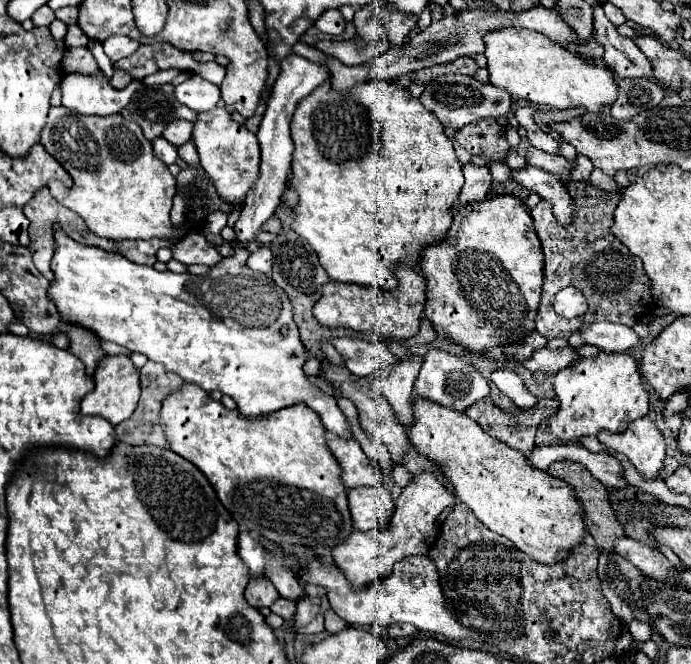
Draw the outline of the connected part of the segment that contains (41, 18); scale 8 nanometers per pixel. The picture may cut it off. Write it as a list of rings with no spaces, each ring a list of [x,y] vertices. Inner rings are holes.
[[[42,6],[34,12],[32,22],[34,22],[34,26],[50,26],[54,22],[54,12],[48,6]]]

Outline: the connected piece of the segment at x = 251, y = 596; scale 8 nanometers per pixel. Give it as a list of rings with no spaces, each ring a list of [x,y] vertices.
[[[258,578],[258,580],[250,580],[248,588],[246,588],[246,600],[250,606],[254,608],[262,608],[262,606],[272,606],[274,600],[278,600],[278,590],[272,586],[272,582],[266,578]]]

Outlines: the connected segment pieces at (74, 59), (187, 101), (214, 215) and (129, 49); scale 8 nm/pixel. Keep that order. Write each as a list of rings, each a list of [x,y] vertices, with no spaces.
[[[68,48],[62,58],[64,74],[88,74],[94,76],[100,72],[92,52],[88,48]]]
[[[192,74],[186,82],[178,84],[174,88],[174,94],[180,104],[192,108],[194,112],[208,112],[220,100],[220,88],[198,74]]]
[[[220,210],[212,212],[207,217],[207,229],[213,234],[219,234],[221,230],[226,226],[228,216],[228,214]]]
[[[110,36],[104,40],[104,52],[112,62],[118,62],[120,58],[132,56],[140,44],[128,36]]]

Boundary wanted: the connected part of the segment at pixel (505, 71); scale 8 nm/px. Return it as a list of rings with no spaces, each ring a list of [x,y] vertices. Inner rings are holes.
[[[502,28],[484,36],[490,82],[496,88],[504,88],[516,100],[528,100],[536,106],[554,110],[584,108],[588,112],[600,112],[604,106],[612,106],[618,98],[616,76],[602,62],[586,58],[570,48],[564,48],[544,34],[526,28]]]

